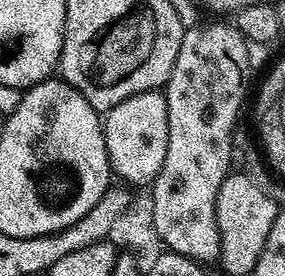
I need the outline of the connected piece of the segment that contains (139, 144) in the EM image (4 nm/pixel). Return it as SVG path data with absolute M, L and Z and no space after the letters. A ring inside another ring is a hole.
M150 89L129 99L121 99L117 107L106 110L103 117L105 147L111 172L128 186L150 186L165 163L165 147L169 147L169 107L166 92Z

